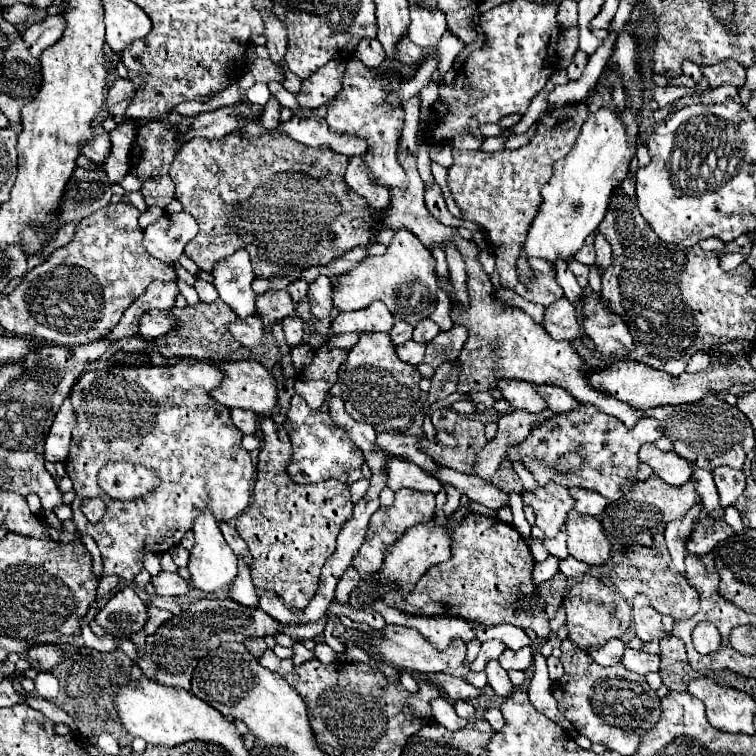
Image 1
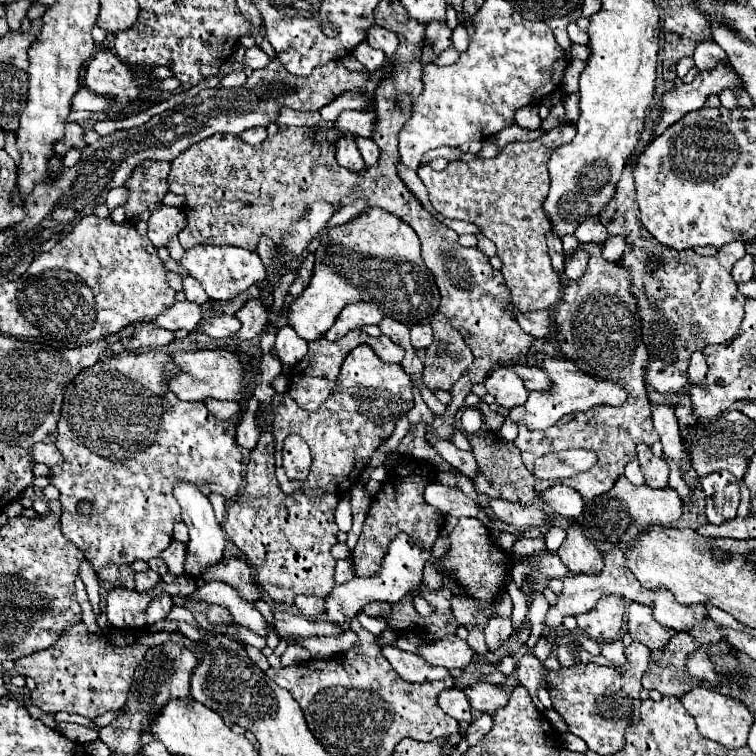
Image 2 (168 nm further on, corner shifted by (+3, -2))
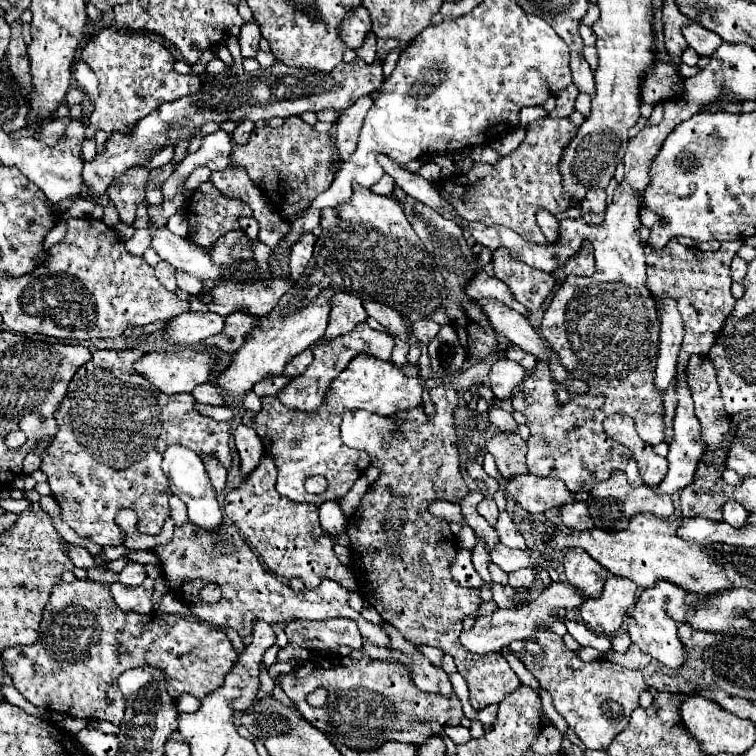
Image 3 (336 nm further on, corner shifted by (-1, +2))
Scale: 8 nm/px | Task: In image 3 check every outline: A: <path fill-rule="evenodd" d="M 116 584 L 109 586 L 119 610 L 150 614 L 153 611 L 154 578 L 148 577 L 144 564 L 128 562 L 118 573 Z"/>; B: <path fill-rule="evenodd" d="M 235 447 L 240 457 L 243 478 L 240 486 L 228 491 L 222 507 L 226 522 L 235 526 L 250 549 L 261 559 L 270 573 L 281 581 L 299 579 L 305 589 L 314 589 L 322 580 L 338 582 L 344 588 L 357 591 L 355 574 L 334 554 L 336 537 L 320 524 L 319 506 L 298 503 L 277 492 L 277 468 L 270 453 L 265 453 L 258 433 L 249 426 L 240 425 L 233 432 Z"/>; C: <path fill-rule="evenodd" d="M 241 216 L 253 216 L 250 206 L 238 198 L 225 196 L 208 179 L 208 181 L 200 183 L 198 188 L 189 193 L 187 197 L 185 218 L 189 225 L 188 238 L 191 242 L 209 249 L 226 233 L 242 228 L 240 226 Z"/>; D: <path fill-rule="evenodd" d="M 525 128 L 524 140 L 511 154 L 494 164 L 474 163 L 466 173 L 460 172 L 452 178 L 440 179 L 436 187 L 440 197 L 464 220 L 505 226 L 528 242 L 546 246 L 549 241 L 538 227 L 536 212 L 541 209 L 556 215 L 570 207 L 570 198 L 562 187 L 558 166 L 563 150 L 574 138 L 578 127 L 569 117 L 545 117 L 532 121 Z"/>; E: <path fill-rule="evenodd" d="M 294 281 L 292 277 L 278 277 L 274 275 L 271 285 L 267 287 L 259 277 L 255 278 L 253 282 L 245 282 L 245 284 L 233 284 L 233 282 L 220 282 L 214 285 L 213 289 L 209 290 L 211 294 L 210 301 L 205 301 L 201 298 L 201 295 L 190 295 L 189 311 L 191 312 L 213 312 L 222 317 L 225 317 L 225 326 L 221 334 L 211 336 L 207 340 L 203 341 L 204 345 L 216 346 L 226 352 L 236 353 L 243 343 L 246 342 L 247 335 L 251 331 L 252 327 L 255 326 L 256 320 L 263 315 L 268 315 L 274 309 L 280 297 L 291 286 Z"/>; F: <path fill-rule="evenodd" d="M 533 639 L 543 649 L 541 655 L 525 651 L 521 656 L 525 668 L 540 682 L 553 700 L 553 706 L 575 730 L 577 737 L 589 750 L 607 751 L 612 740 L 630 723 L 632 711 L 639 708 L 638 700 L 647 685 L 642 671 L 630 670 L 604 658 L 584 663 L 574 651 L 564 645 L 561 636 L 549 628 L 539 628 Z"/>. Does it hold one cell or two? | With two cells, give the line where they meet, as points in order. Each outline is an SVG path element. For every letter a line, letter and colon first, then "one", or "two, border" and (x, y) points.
A: two, border (149, 577), (146, 577), (137, 585), (126, 585), (119, 580)
B: two, border (265, 453), (255, 468), (243, 479)
C: one
D: one
E: two, border (225, 317), (238, 309), (253, 313), (258, 317)
F: one

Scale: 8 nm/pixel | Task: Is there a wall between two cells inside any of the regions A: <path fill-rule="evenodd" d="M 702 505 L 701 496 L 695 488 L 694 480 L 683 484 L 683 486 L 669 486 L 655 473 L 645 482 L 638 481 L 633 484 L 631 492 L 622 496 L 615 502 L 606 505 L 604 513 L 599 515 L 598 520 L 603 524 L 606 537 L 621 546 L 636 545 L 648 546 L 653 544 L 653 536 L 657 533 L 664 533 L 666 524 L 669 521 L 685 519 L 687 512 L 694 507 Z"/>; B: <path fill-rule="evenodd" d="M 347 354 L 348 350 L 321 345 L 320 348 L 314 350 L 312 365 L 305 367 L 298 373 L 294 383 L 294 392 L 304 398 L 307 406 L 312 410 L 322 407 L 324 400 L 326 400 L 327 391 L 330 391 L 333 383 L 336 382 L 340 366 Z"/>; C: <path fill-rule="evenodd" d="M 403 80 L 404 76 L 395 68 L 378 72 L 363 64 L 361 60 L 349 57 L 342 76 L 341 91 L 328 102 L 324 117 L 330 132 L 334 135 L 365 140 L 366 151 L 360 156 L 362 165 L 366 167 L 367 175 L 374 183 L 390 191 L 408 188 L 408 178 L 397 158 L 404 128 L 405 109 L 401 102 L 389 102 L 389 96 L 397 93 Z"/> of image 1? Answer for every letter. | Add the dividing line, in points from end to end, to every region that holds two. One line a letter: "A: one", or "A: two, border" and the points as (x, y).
A: one
B: one
C: one

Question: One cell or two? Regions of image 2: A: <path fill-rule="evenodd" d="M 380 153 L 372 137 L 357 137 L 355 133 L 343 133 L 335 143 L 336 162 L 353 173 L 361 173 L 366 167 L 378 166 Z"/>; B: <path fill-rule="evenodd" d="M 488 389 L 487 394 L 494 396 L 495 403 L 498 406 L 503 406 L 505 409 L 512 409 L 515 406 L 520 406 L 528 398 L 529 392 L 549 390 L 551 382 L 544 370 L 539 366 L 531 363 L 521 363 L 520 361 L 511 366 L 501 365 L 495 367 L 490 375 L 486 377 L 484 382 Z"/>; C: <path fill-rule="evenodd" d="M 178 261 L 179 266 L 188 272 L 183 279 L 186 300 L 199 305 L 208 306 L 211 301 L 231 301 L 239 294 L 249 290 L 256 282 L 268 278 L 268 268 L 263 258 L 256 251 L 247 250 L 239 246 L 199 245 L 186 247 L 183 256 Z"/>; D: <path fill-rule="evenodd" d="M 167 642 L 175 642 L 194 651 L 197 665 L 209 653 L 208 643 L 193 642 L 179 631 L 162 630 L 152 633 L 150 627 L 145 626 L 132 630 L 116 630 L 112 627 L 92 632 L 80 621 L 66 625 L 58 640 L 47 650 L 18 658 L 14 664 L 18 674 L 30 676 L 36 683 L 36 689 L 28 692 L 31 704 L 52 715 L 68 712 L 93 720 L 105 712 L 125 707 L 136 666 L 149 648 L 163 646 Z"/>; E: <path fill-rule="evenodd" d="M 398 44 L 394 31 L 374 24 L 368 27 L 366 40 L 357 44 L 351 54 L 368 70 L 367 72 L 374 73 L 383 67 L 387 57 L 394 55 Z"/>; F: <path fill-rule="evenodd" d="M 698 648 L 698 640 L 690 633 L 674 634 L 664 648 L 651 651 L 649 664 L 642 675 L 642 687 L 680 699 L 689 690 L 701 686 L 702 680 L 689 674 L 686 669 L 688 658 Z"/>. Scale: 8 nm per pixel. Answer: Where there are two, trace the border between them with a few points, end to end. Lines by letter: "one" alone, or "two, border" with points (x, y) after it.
A: two, border (357, 137), (355, 139), (357, 149), (362, 161), (367, 166)
B: two, border (510, 366), (520, 379), (529, 391)
C: two, border (188, 276), (193, 277), (202, 286), (210, 301)
D: one
E: two, border (365, 40), (372, 47), (379, 49), (386, 57)
F: one

